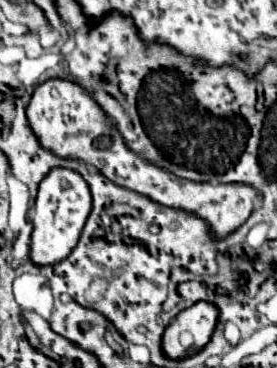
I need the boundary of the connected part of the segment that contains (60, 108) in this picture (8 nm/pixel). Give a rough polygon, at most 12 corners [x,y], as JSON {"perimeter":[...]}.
{"perimeter":[[74,82],[38,84],[28,124],[58,158],[190,212],[216,240],[250,216],[246,184],[180,180],[130,152]]}

